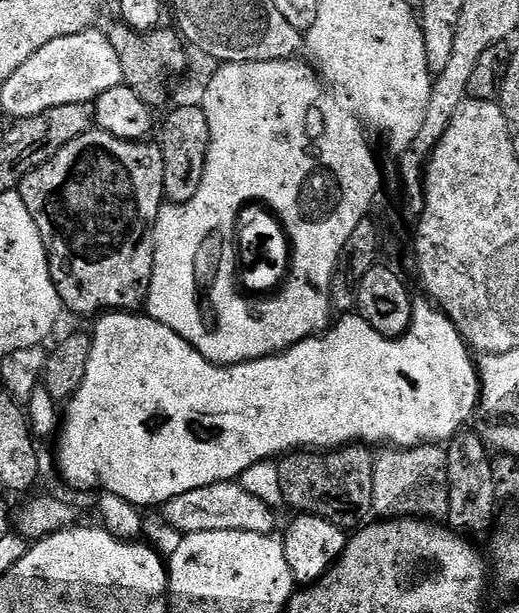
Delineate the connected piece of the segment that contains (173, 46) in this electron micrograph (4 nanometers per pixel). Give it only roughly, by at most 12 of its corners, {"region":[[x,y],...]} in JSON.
{"region":[[175,31],[106,33],[125,85],[151,108],[186,70],[187,43]]}

